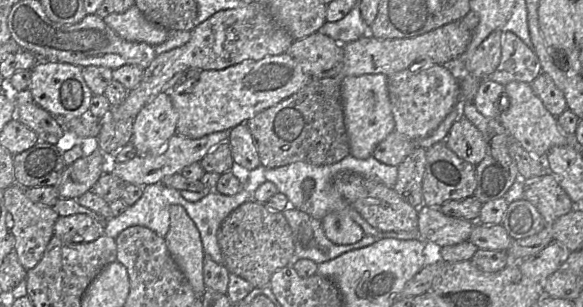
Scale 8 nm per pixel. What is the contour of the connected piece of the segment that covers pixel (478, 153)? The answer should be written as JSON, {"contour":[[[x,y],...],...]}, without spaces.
{"contour":[[[464,116],[454,122],[445,143],[459,158],[474,165],[480,163],[487,152],[483,134]]]}

